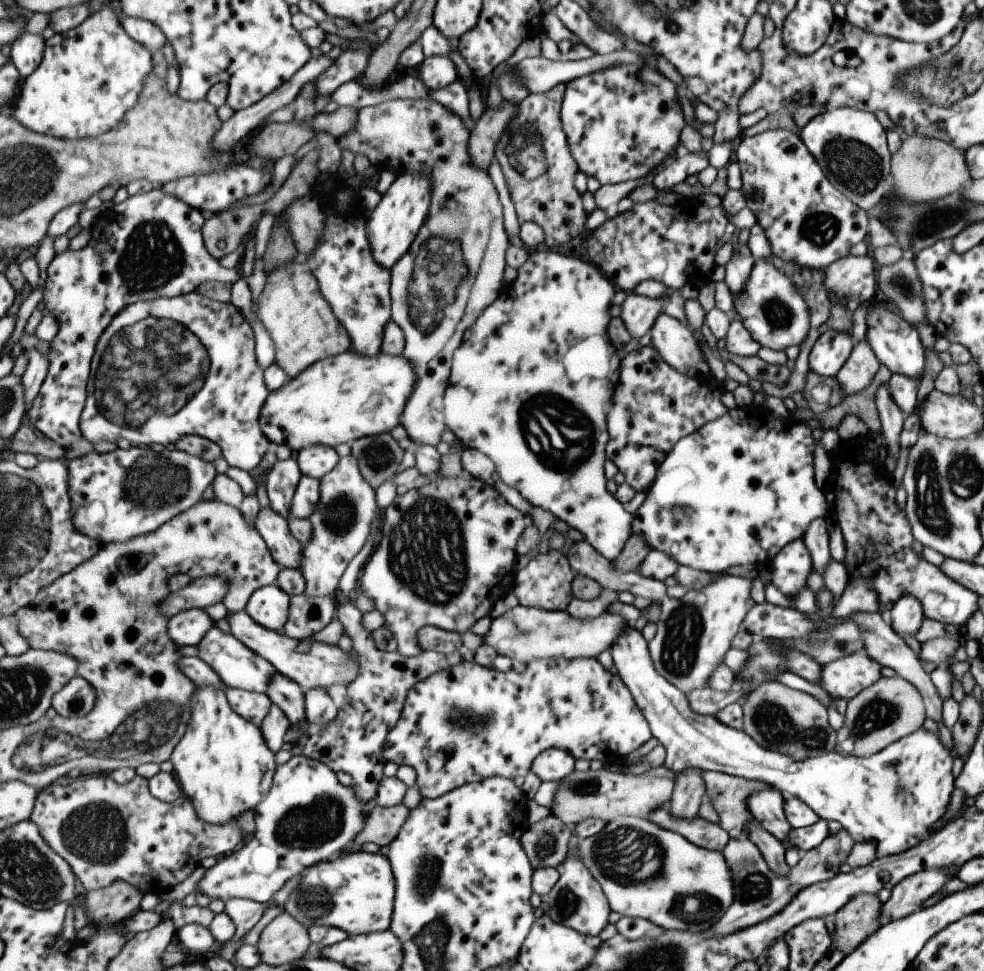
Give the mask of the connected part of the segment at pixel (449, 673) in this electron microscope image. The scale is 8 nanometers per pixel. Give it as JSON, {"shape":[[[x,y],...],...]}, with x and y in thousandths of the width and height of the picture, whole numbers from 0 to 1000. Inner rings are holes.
{"shape":[[[476,677],[471,684],[461,686],[456,690],[450,690],[450,692],[444,692],[440,694],[434,700],[426,702],[424,706],[416,713],[414,721],[412,723],[408,742],[395,756],[394,763],[391,764],[390,779],[391,782],[405,788],[415,788],[422,791],[424,795],[424,811],[427,814],[429,821],[434,823],[444,823],[456,816],[473,809],[475,805],[488,805],[489,801],[500,801],[503,799],[509,799],[523,803],[525,799],[534,801],[538,795],[542,793],[542,787],[545,782],[549,780],[554,772],[560,770],[566,770],[576,772],[584,782],[609,783],[615,785],[618,777],[624,777],[634,781],[643,774],[645,770],[649,770],[651,766],[655,766],[660,760],[663,760],[662,750],[659,748],[658,742],[653,737],[653,733],[646,726],[645,721],[642,719],[641,713],[635,706],[633,700],[625,694],[621,694],[618,690],[615,690],[615,686],[607,680],[607,678],[586,678],[586,680],[576,680],[576,678],[554,678],[550,680],[542,680],[540,684],[535,686],[535,691],[525,692],[525,690],[518,690],[515,692],[507,692],[502,688],[496,688],[495,686],[489,686]],[[444,774],[449,774],[452,781],[452,787],[446,791],[446,793],[440,793],[436,789],[436,783],[438,779],[442,779]]]}

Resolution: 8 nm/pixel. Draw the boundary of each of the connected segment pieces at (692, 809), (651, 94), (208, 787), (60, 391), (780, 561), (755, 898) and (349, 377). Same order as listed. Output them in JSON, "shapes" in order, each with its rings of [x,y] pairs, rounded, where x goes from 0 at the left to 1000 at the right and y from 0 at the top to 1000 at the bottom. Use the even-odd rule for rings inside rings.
{"shapes":[[[[696,791],[686,798],[684,818],[677,830],[684,842],[706,844],[709,841],[712,821],[716,817],[716,809],[710,795],[712,793],[708,791]]],[[[651,65],[621,68],[578,84],[570,122],[589,177],[608,184],[612,191],[649,185],[660,179],[690,149],[692,132],[696,129],[684,84]]],[[[199,706],[198,715],[194,717],[196,737],[186,762],[174,779],[177,789],[176,797],[181,803],[186,817],[196,824],[200,838],[204,844],[212,849],[231,849],[243,842],[251,834],[261,833],[271,818],[275,816],[283,791],[279,774],[269,763],[268,754],[259,745],[241,735],[235,728],[230,711],[218,706]]],[[[155,195],[145,201],[130,203],[117,211],[113,218],[107,219],[93,235],[92,249],[87,255],[80,258],[69,256],[55,264],[48,278],[45,313],[61,339],[51,350],[50,385],[27,428],[27,435],[40,447],[46,447],[58,457],[68,460],[85,452],[81,438],[89,413],[90,391],[95,387],[95,367],[107,340],[129,315],[168,305],[187,305],[200,300],[208,290],[239,292],[244,288],[246,282],[242,277],[230,276],[213,262],[207,245],[208,231],[204,216],[192,212],[176,200],[170,200],[168,196]]],[[[813,555],[806,556],[788,571],[784,579],[783,601],[798,614],[809,613],[819,604],[819,595],[824,587],[820,564]]],[[[855,854],[849,859],[841,860],[832,871],[813,880],[814,884],[802,893],[798,902],[790,902],[784,898],[775,887],[771,875],[765,871],[758,861],[755,863],[741,864],[737,873],[733,875],[733,882],[743,898],[745,908],[745,929],[733,946],[720,957],[721,964],[737,964],[747,958],[765,954],[773,947],[779,947],[793,939],[808,924],[810,919],[820,912],[843,906],[859,894],[861,880],[868,867],[859,855]]],[[[353,361],[314,377],[305,388],[296,390],[288,400],[276,404],[265,422],[264,439],[267,439],[274,455],[283,459],[290,457],[301,468],[321,458],[340,460],[356,457],[367,451],[396,446],[402,439],[409,439],[411,422],[422,404],[422,398],[422,377],[411,366],[385,365],[375,369]]]]}

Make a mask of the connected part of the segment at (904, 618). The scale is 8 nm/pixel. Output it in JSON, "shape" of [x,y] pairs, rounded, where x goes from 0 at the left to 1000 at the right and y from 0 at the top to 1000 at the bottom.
{"shape":[[[920,612],[907,623],[907,626],[899,633],[900,640],[905,644],[909,653],[916,658],[928,656],[934,649],[936,640],[939,637],[936,622],[930,618],[930,614]]]}

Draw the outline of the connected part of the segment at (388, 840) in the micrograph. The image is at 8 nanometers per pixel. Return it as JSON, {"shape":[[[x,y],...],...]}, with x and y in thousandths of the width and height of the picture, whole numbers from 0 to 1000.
{"shape":[[[412,828],[389,832],[383,829],[374,839],[371,853],[359,867],[359,877],[368,876],[373,868],[385,869],[387,878],[393,881],[395,871],[401,866],[407,855],[417,840],[417,834]]]}

